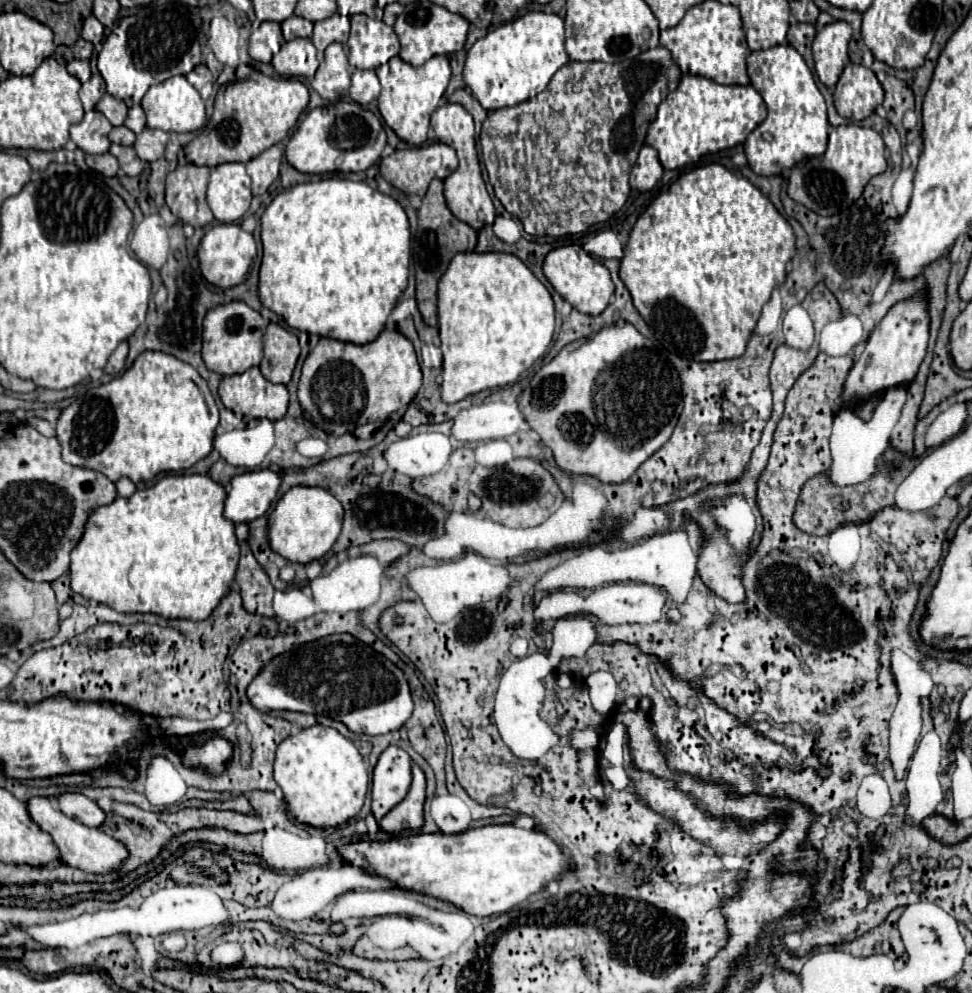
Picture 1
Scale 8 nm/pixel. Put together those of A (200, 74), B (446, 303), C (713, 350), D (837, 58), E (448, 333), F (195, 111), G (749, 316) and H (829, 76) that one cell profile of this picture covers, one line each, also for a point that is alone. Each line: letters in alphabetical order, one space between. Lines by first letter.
A
B E
C G
D H
F

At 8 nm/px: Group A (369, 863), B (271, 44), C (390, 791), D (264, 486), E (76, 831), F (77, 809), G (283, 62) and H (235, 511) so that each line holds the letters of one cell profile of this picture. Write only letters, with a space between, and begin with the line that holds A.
A
B
C
D H
E
F
G

